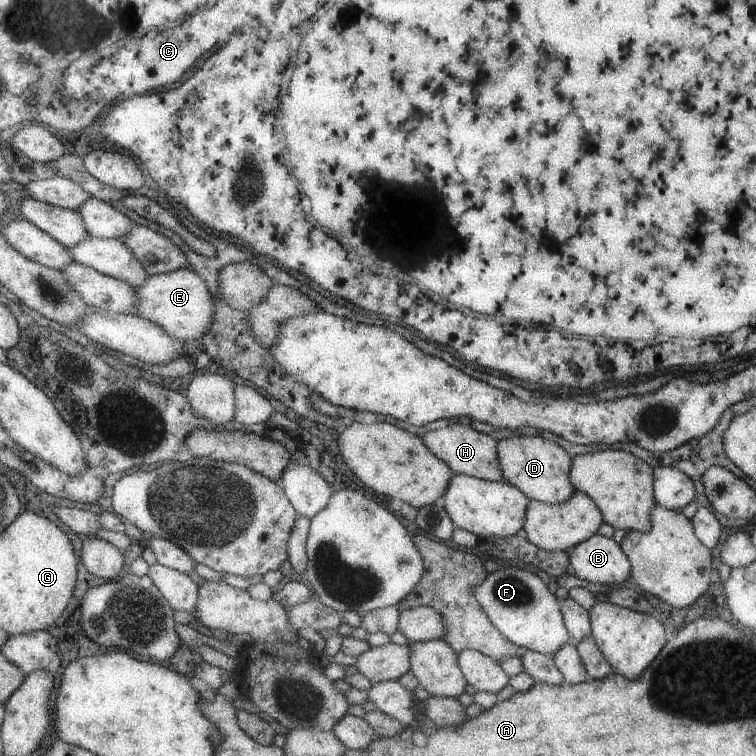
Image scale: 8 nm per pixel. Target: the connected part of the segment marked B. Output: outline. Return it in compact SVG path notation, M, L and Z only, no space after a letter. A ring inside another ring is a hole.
M593 534L570 548L572 574L597 584L621 584L630 574L629 559L612 537Z

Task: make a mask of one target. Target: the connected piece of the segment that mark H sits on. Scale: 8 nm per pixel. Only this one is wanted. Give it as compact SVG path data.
M451 424L441 429L425 432L420 437L421 442L440 461L443 461L452 474L475 477L486 481L501 481L501 470L497 462L497 441L491 436L477 432L464 424Z

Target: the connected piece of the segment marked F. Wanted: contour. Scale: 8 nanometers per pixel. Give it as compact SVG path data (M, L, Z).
M501 566L491 574L486 573L485 580L473 588L473 596L489 622L511 644L547 656L572 641L563 624L557 598L549 592L546 584L529 570Z

